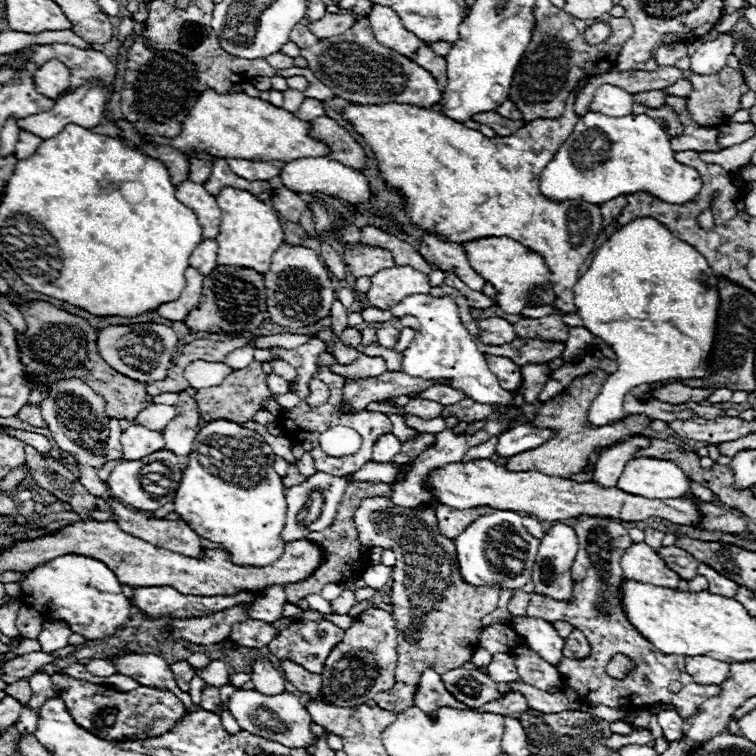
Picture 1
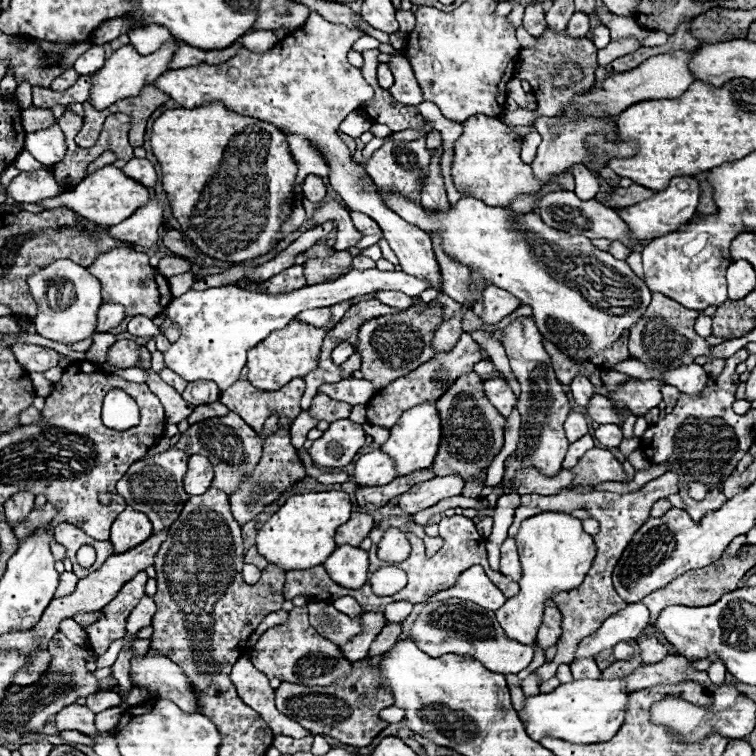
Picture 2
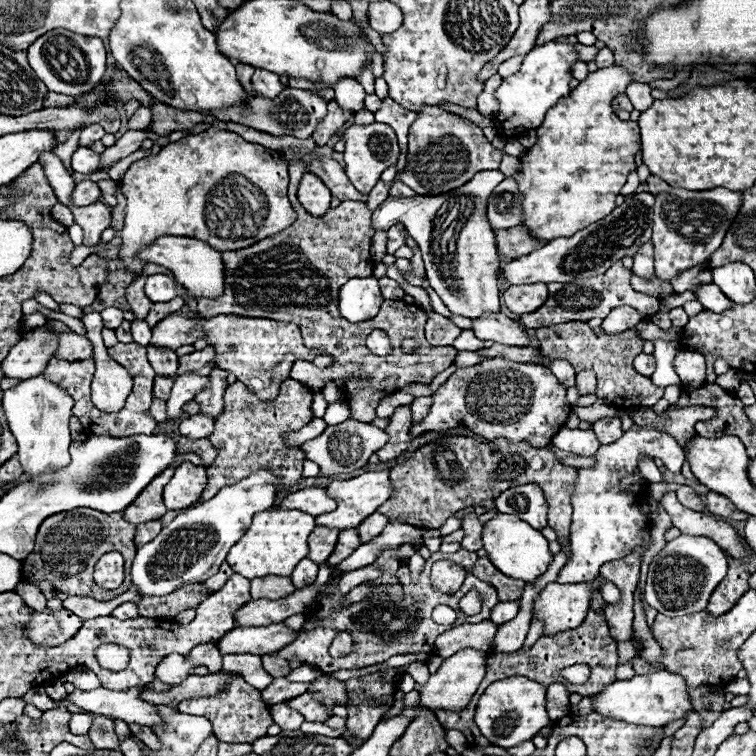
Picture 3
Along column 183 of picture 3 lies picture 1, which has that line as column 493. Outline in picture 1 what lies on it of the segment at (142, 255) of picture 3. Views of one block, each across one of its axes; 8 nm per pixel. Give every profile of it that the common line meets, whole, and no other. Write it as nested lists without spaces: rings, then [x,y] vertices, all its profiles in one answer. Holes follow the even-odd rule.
[[[478,238],[474,242],[462,244],[466,250],[466,258],[484,280],[488,280],[498,290],[498,306],[508,314],[518,314],[526,308],[526,292],[536,284],[550,284],[546,278],[546,264],[544,260],[534,254],[530,248],[514,242],[510,238]]]

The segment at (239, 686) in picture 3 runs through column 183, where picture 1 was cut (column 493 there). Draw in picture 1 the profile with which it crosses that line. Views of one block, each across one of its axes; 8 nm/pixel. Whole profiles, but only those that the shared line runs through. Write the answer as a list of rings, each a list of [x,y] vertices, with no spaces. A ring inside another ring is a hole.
[[[510,692],[506,696],[502,696],[500,700],[488,702],[482,708],[478,708],[480,712],[494,712],[494,714],[502,714],[502,716],[514,716],[518,718],[522,712],[528,710],[528,702],[520,692]]]

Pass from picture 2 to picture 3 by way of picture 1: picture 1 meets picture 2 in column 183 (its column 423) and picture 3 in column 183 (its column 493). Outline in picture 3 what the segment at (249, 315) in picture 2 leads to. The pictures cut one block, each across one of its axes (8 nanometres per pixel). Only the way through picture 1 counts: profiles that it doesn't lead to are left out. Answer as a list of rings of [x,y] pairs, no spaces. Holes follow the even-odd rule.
[[[186,372],[174,378],[174,388],[168,398],[168,418],[178,418],[182,414],[182,406],[196,398],[200,390],[210,384],[210,376],[200,376],[196,372]]]

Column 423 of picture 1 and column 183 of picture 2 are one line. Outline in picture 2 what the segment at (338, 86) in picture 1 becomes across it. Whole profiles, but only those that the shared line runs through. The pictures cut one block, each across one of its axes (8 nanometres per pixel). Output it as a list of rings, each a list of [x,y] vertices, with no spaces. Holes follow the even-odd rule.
[[[312,12],[304,26],[280,40],[270,52],[254,54],[246,48],[240,48],[234,58],[222,64],[198,64],[190,68],[168,70],[158,76],[158,80],[154,80],[154,86],[176,100],[182,108],[224,102],[234,112],[270,122],[290,134],[304,136],[326,160],[330,184],[344,204],[354,212],[368,214],[380,224],[384,238],[390,242],[390,248],[400,260],[402,270],[410,276],[428,278],[432,288],[442,288],[430,236],[424,230],[418,230],[418,226],[402,222],[402,218],[398,218],[398,214],[394,214],[376,192],[364,190],[368,174],[360,164],[352,162],[348,146],[336,134],[340,122],[350,112],[374,98],[374,90],[364,80],[360,68],[354,68],[346,60],[348,50],[362,34],[364,32],[360,30],[326,22],[320,14]]]

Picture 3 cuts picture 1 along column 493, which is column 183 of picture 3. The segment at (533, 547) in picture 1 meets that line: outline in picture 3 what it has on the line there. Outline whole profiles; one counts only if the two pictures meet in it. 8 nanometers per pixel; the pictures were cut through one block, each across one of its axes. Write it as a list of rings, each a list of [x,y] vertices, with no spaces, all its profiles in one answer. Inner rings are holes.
[[[260,470],[234,486],[222,488],[214,498],[178,514],[162,532],[142,548],[138,548],[132,564],[132,582],[138,588],[136,600],[142,596],[166,596],[186,584],[204,582],[214,576],[226,554],[238,538],[248,530],[252,516],[272,506],[276,498],[278,476]]]

